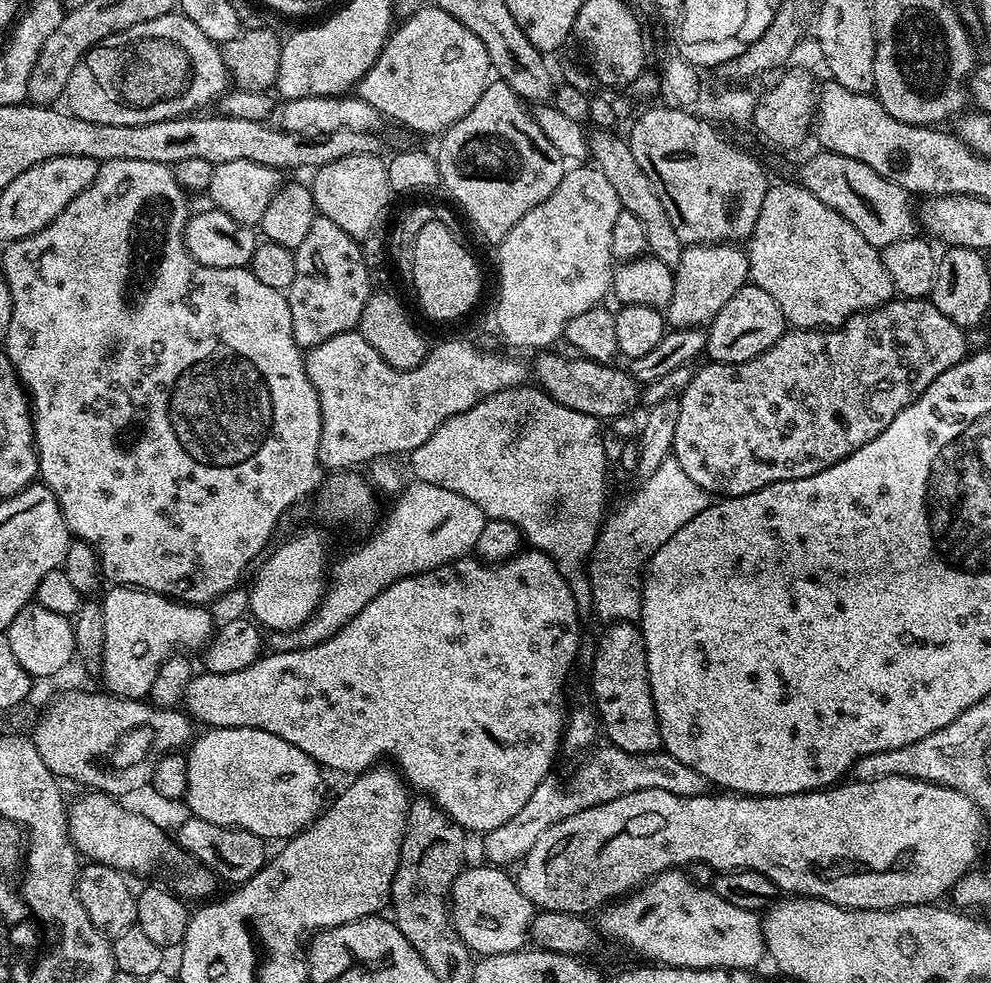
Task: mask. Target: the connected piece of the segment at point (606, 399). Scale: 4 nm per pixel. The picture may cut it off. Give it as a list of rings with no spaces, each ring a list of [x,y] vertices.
[[[544,350],[539,353],[534,364],[534,376],[537,376],[539,387],[548,395],[555,398],[562,406],[570,406],[570,410],[578,410],[582,414],[590,414],[601,422],[611,422],[617,416],[623,416],[633,411],[636,400],[638,404],[638,385],[636,380],[623,367],[600,364],[597,360],[587,358],[575,358],[571,360],[568,356],[559,356],[556,350]]]

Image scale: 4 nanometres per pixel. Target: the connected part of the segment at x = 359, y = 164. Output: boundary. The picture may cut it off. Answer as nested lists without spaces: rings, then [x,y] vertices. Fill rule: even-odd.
[[[370,152],[353,154],[338,158],[338,162],[326,162],[326,166],[311,173],[310,187],[317,213],[330,218],[330,222],[342,226],[346,234],[361,242],[367,241],[367,236],[375,230],[376,219],[383,214],[388,199],[394,196],[388,177],[388,165],[378,157]]]

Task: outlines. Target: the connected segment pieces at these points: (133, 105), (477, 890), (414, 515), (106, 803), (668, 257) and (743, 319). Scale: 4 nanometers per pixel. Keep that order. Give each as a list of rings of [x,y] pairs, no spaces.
[[[173,10],[167,12],[162,18],[154,18],[150,22],[142,22],[138,26],[130,26],[130,30],[122,30],[118,34],[106,37],[105,40],[99,40],[97,44],[91,48],[78,62],[78,66],[74,66],[74,70],[70,74],[70,82],[68,83],[68,91],[66,93],[67,111],[78,118],[86,118],[86,122],[102,122],[106,126],[146,126],[150,122],[162,122],[170,118],[178,118],[179,116],[190,116],[199,113],[208,103],[219,101],[225,92],[229,91],[230,77],[226,66],[222,62],[222,54],[220,53],[220,45],[216,41],[206,38],[206,34],[202,34],[202,30],[198,30],[198,26],[193,22],[191,16],[181,14],[179,11]]]
[[[468,866],[456,875],[450,897],[452,925],[477,957],[521,951],[530,940],[534,906],[503,867],[483,867]]]
[[[418,479],[411,483],[403,485],[384,525],[357,552],[350,553],[337,570],[335,567],[316,613],[301,628],[275,637],[277,649],[309,648],[330,638],[342,630],[366,602],[378,598],[386,586],[394,586],[394,582],[407,576],[433,572],[444,564],[452,564],[475,547],[488,519],[481,507],[462,494],[454,494],[454,490],[442,490],[442,486],[430,486],[430,482]]]
[[[89,791],[71,801],[67,809],[68,837],[81,857],[93,864],[105,864],[119,872],[136,876],[148,876],[151,872],[168,872],[172,879],[171,891],[185,901],[204,902],[218,885],[218,877],[188,855],[179,843],[174,842],[155,824],[128,808],[123,808],[119,799],[105,796],[103,792]]]
[[[612,130],[593,131],[588,137],[589,157],[595,167],[599,168],[602,174],[606,174],[606,182],[614,186],[614,194],[618,194],[621,209],[634,214],[634,218],[642,222],[642,230],[646,234],[647,251],[650,256],[674,270],[682,258],[682,250],[686,245],[675,233],[674,225],[671,224],[670,217],[666,215],[666,206],[662,206],[650,178],[646,178],[646,170],[638,166],[638,161],[634,159],[627,139],[623,135],[615,136],[616,134]]]
[[[744,284],[722,310],[707,325],[708,347],[706,356],[709,361],[717,364],[745,364],[750,362],[774,346],[778,338],[782,338],[786,331],[786,321],[782,310],[778,310],[778,302],[766,294],[757,284]]]

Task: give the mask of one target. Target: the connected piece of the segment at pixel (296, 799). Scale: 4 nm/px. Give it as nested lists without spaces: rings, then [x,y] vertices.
[[[208,728],[199,736],[200,733],[191,741],[186,752],[188,781],[182,800],[188,803],[187,811],[191,815],[218,826],[240,828],[265,842],[287,841],[321,815],[322,769],[305,752],[298,750],[298,746],[290,746],[290,742],[282,742],[278,734],[266,734],[266,730],[257,728]]]

